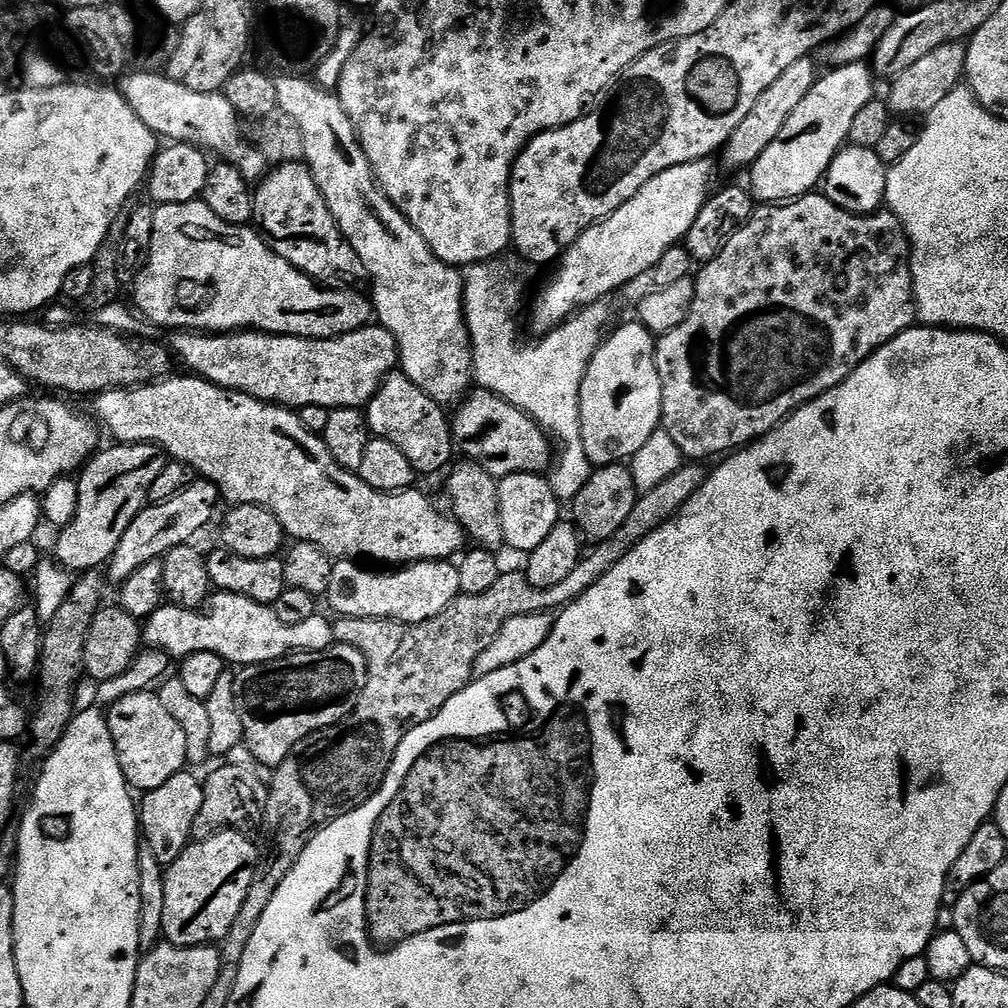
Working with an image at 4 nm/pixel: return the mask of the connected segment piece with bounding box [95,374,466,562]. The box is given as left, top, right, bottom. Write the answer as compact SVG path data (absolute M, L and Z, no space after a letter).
M183 374L184 376L169 375L167 378L154 380L149 384L138 384L132 388L113 388L99 393L96 400L95 419L101 425L105 424L117 437L121 444L159 444L161 449L171 459L180 460L183 464L189 464L192 469L203 479L212 481L221 497L229 505L233 504L260 504L268 508L282 522L285 533L293 541L299 542L308 540L316 544L322 551L328 553L333 558L364 558L360 556L373 556L376 562L382 562L386 558L438 558L446 560L455 557L457 553L465 547L466 533L459 521L453 518L447 511L439 512L432 505L432 500L424 492L419 492L419 487L406 488L402 492L378 492L366 481L361 480L355 472L348 472L342 466L334 462L330 450L325 446L323 439L316 436L299 420L297 413L291 408L283 407L279 404L270 404L267 400L255 400L253 396L246 395L245 392L234 392L230 388L220 388L217 384L212 384L209 380L202 380L195 374Z

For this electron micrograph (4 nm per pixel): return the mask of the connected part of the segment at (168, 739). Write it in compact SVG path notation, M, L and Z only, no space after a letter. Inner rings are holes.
M155 691L131 692L111 701L109 708L112 709L106 712L108 729L120 756L122 774L133 789L157 788L175 772L185 771L188 764L186 733L183 732L182 726L178 726L170 710L162 706Z

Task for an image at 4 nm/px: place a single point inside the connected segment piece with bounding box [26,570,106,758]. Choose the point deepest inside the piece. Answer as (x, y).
(61, 664)

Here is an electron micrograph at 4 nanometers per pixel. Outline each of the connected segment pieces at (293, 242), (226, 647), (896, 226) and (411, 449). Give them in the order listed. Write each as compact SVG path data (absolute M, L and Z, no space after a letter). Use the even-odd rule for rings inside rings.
M280 162L280 165L274 168L255 185L252 198L255 227L268 241L268 245L279 256L286 258L286 262L290 262L317 282L344 282L340 280L363 277L365 271L362 262L358 254L354 254L354 246L350 246L338 222L334 222L334 214L330 214L330 206L326 206L326 198L322 190L318 190L318 182L314 182L314 174L308 169L308 165L303 162Z
M216 590L199 608L186 608L171 602L157 608L143 625L142 640L145 645L155 646L167 655L169 652L175 658L198 650L210 650L229 665L243 666L277 660L297 650L317 652L320 648L329 648L334 642L332 626L333 621L323 614L292 624L283 620L275 607L260 604L242 593Z
M822 194L799 196L797 200L772 202L753 211L748 223L734 233L726 246L712 260L703 265L700 276L695 277L696 297L690 306L690 314L682 326L674 326L656 342L658 378L662 378L662 428L674 438L678 450L692 462L707 461L707 456L723 457L731 454L760 437L773 432L783 420L797 408L818 398L838 386L862 363L878 351L886 342L917 323L916 301L912 294L912 262L908 236L902 222L890 210L856 216L842 210Z
M400 370L393 371L384 379L374 398L366 405L369 433L381 440L392 440L394 446L398 446L402 454L410 458L418 474L443 473L453 463L452 425L449 413L444 412L447 411L437 400L414 386L414 382L410 382L410 378Z

